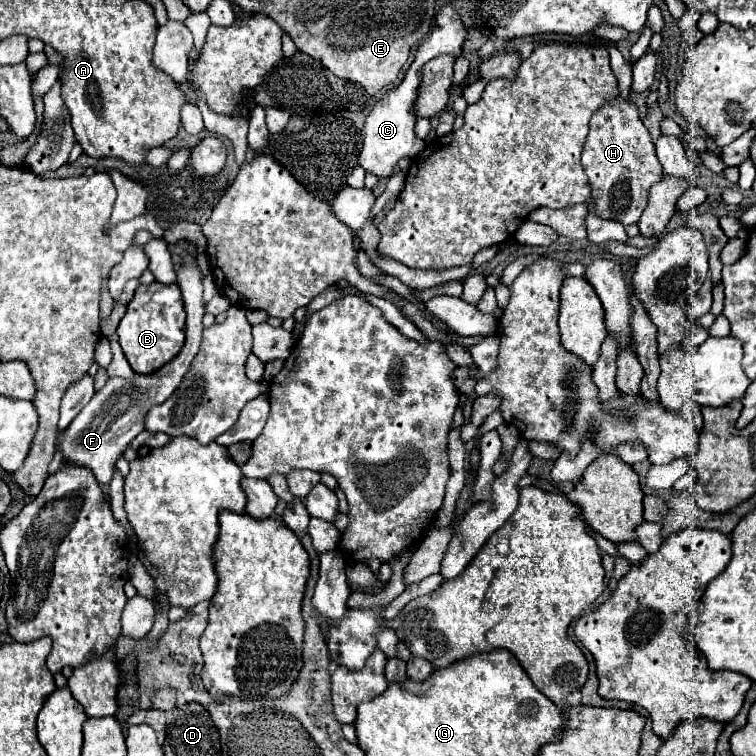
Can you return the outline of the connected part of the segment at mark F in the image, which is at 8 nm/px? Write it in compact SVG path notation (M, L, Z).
M197 264L191 268L181 266L177 272L177 284L181 288L185 312L187 312L187 338L185 338L183 350L171 362L167 362L163 368L159 368L155 374L145 374L145 376L135 374L133 378L109 378L107 384L99 392L95 392L91 402L67 426L63 440L59 442L65 462L73 462L73 464L91 468L93 474L97 476L97 480L105 486L111 484L111 480L113 480L117 458L125 452L129 442L145 430L145 424L143 424L145 414L149 414L149 410L153 406L159 406L175 392L175 388L181 384L191 360L199 352L201 332L203 332L201 318L205 314L203 300L201 300L201 294L203 294L201 280L203 280L203 274Z

